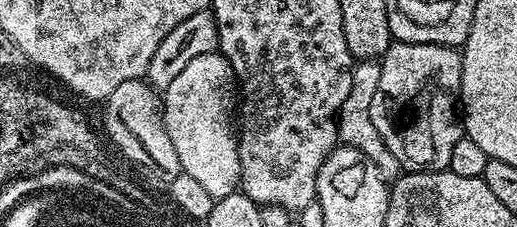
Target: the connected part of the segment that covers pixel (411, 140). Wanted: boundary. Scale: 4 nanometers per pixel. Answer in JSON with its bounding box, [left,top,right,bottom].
[370,41,462,171]

